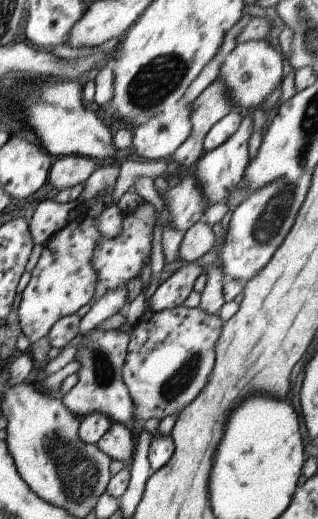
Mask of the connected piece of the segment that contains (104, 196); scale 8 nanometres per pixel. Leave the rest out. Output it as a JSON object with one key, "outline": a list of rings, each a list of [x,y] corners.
{"outline":[[[110,161],[91,171],[76,199],[75,216],[42,245],[41,255],[31,271],[31,278],[23,289],[18,304],[20,331],[27,337],[29,344],[47,336],[49,329],[58,319],[75,314],[80,307],[93,302],[97,269],[93,267],[91,259],[93,249],[97,249],[97,243],[103,237],[101,231],[97,231],[97,215],[101,215],[105,207],[113,205],[111,195],[120,166],[120,161]]]}

